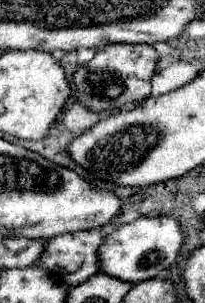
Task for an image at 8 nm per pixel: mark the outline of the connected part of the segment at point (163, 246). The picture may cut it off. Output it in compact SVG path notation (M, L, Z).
M142 216L134 222L118 226L110 236L106 236L100 246L100 270L132 284L156 278L178 260L182 242L184 232L172 216Z

